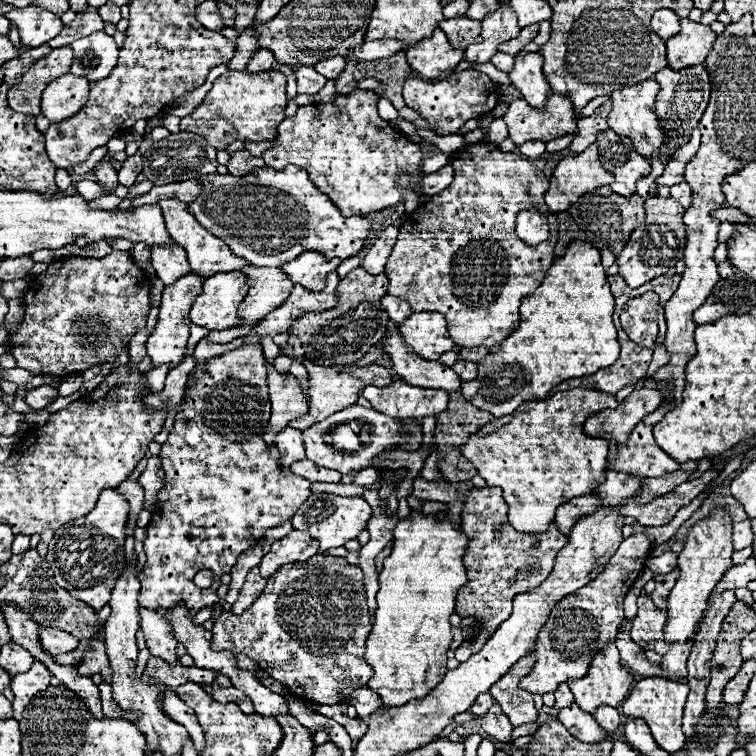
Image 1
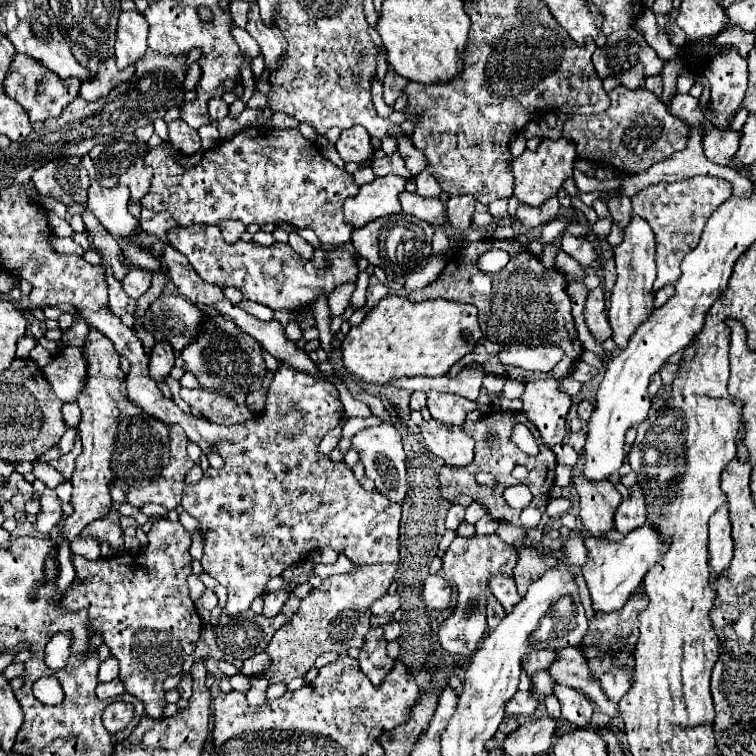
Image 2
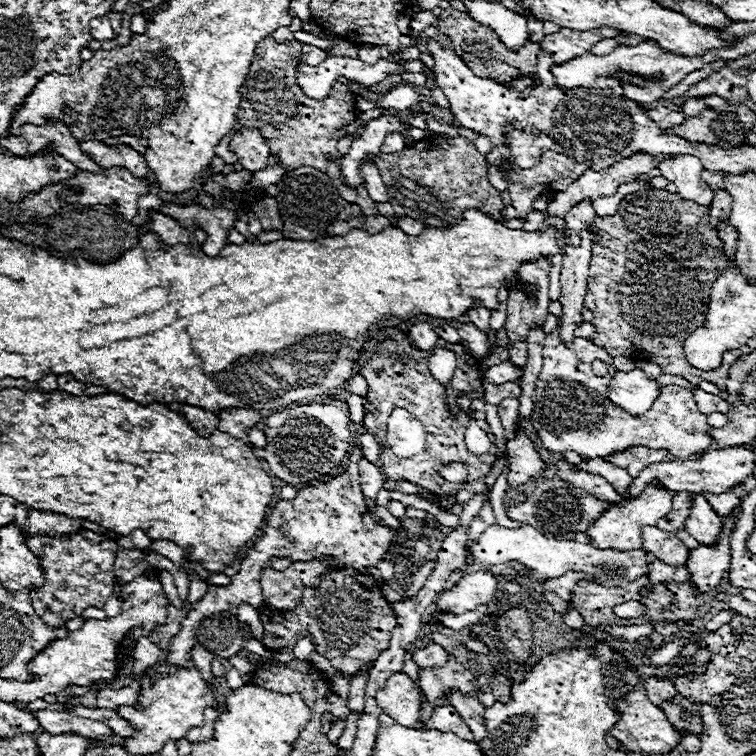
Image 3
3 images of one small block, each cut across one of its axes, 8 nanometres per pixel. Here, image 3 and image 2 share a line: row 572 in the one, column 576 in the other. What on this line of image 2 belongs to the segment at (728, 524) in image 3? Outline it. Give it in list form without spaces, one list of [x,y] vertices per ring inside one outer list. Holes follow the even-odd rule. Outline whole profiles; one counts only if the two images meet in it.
[[[556,684],[554,696],[560,700],[562,718],[566,718],[568,722],[572,722],[576,726],[584,726],[590,720],[590,716],[592,716],[592,702],[580,690]]]

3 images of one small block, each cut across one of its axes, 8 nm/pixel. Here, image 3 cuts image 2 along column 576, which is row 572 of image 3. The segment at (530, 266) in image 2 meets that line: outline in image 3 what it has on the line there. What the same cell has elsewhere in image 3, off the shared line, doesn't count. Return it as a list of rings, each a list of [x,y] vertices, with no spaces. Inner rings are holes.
[[[340,568],[340,570],[332,572],[332,574],[322,576],[320,588],[316,588],[316,590],[306,588],[304,590],[298,608],[294,608],[290,612],[266,610],[264,614],[260,614],[260,618],[264,622],[264,636],[266,636],[266,640],[262,642],[262,646],[266,650],[294,648],[294,644],[300,638],[304,638],[304,636],[310,634],[314,638],[314,650],[320,656],[328,658],[336,670],[342,670],[346,678],[352,678],[362,666],[374,664],[374,660],[378,658],[378,654],[388,648],[392,630],[396,628],[394,610],[390,608],[390,604],[380,594],[380,586],[376,584],[376,580],[372,576],[366,576],[366,574],[356,572],[354,568]]]

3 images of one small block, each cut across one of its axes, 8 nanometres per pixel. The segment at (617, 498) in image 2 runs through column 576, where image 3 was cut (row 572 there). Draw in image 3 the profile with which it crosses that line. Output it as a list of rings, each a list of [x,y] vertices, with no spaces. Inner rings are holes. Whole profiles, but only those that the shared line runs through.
[[[482,568],[466,574],[460,582],[454,584],[454,588],[444,590],[436,610],[448,614],[462,614],[492,602],[498,590],[500,590],[500,576]]]

